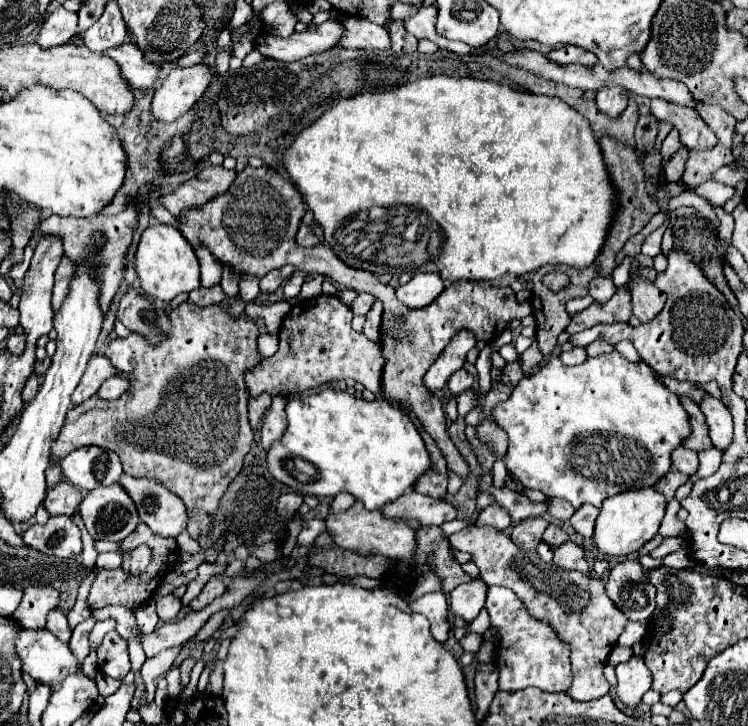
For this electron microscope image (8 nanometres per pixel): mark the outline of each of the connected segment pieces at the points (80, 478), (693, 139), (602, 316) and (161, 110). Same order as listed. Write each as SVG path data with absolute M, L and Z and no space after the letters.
M81 447L61 461L61 471L65 481L81 491L91 491L99 485L117 483L123 469L115 453L107 453L101 447Z
M653 99L651 113L657 119L671 121L673 127L679 129L679 133L681 133L681 143L691 151L693 149L705 151L705 149L711 149L713 145L717 145L715 133L709 129L709 125L701 119L701 115L695 109L687 109L681 105L665 103L661 99Z
M619 287L613 299L607 303L593 301L585 311L571 315L571 323L565 329L567 333L585 331L597 323L627 323L631 317L631 297L627 287Z
M205 63L193 67L175 67L167 81L155 91L151 111L159 121L175 121L187 113L205 93L213 73Z

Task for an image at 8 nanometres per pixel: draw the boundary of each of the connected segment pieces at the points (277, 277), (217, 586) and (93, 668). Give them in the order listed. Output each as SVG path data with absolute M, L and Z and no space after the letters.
M285 265L279 269L274 269L273 271L269 271L267 275L261 279L261 291L263 293L267 293L267 295L271 295L285 279L289 278L293 273L295 269L291 265Z
M211 577L209 583L203 587L203 591L199 593L199 597L195 597L191 603L189 603L189 609L197 611L197 609L203 609L205 605L209 605L215 597L223 595L225 593L225 583L219 579L219 577Z
M91 651L91 653L87 655L81 671L83 671L91 681L95 681L95 675L97 675L97 653L95 653L95 651Z

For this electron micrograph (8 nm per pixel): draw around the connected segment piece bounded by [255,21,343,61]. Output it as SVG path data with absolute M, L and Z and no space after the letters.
M327 21L315 27L309 27L303 33L293 33L289 37L261 35L255 41L255 49L275 61L299 61L303 57L327 51L337 45L337 39L343 35L343 27L337 21Z

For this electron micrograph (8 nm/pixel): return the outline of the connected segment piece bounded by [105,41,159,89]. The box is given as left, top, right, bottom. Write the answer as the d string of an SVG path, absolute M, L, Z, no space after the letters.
M125 41L119 47L107 49L105 55L109 55L121 69L121 77L131 85L139 89L149 89L155 85L159 67L151 65L143 59L143 53L131 43Z

